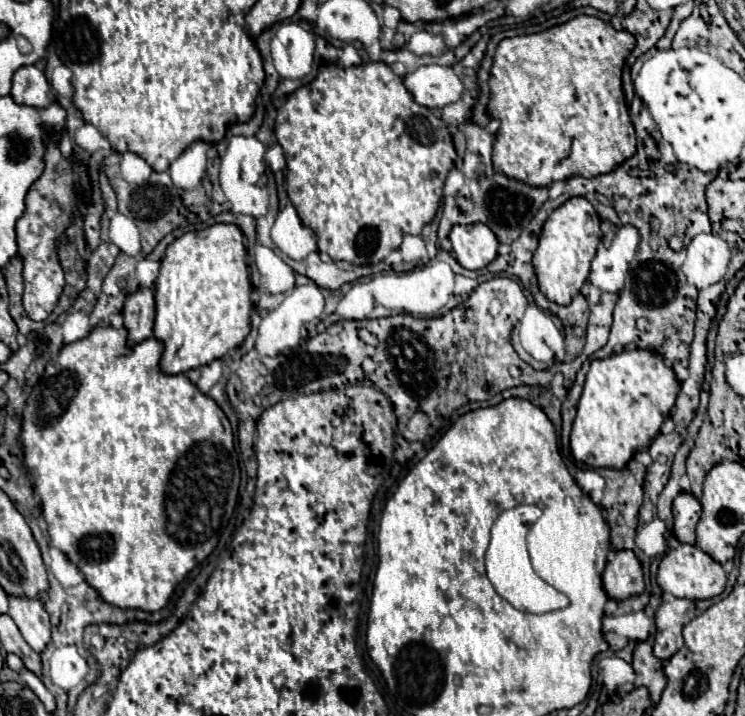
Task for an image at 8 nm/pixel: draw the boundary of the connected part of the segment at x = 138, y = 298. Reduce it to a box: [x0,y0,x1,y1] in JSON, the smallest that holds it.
[122,289,154,347]

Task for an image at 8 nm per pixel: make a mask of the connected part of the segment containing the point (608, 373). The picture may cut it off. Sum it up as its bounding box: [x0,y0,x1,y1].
[570,349,680,469]

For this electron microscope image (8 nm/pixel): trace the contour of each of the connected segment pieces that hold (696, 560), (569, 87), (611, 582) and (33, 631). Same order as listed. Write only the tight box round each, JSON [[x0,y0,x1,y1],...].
[[658,545,726,601],[488,15,636,187],[602,551,644,601],[8,595,50,651]]

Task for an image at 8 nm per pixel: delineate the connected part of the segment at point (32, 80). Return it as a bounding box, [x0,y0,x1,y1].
[12,65,50,107]

